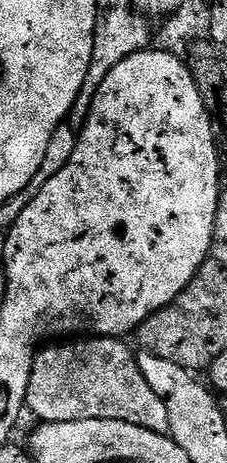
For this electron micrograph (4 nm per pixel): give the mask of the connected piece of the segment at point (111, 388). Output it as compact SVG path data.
M79 337L74 341L59 341L54 345L44 346L33 361L26 410L32 411L39 423L108 419L129 421L129 425L141 425L141 429L153 429L153 433L168 434L171 430L169 409L165 409L165 401L161 401L157 393L153 393L149 381L145 381L136 352L131 352L123 343L126 342L119 337Z

